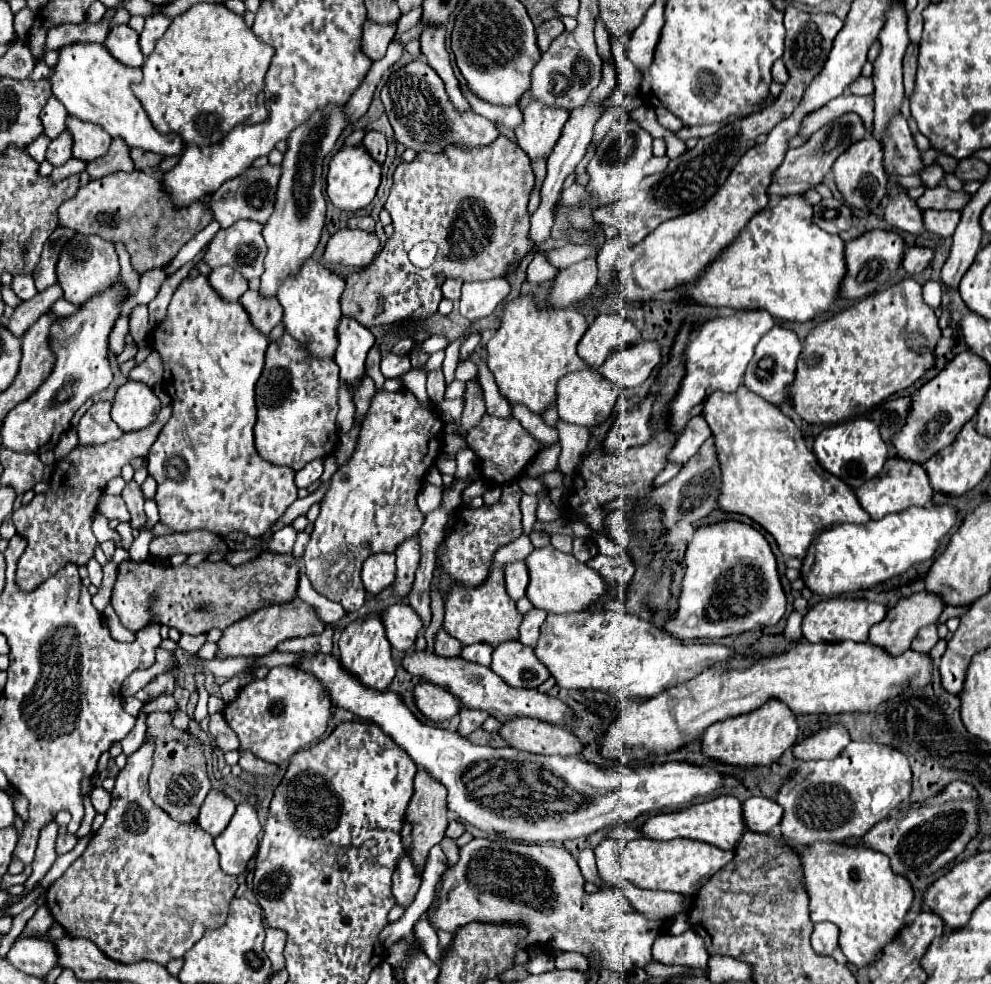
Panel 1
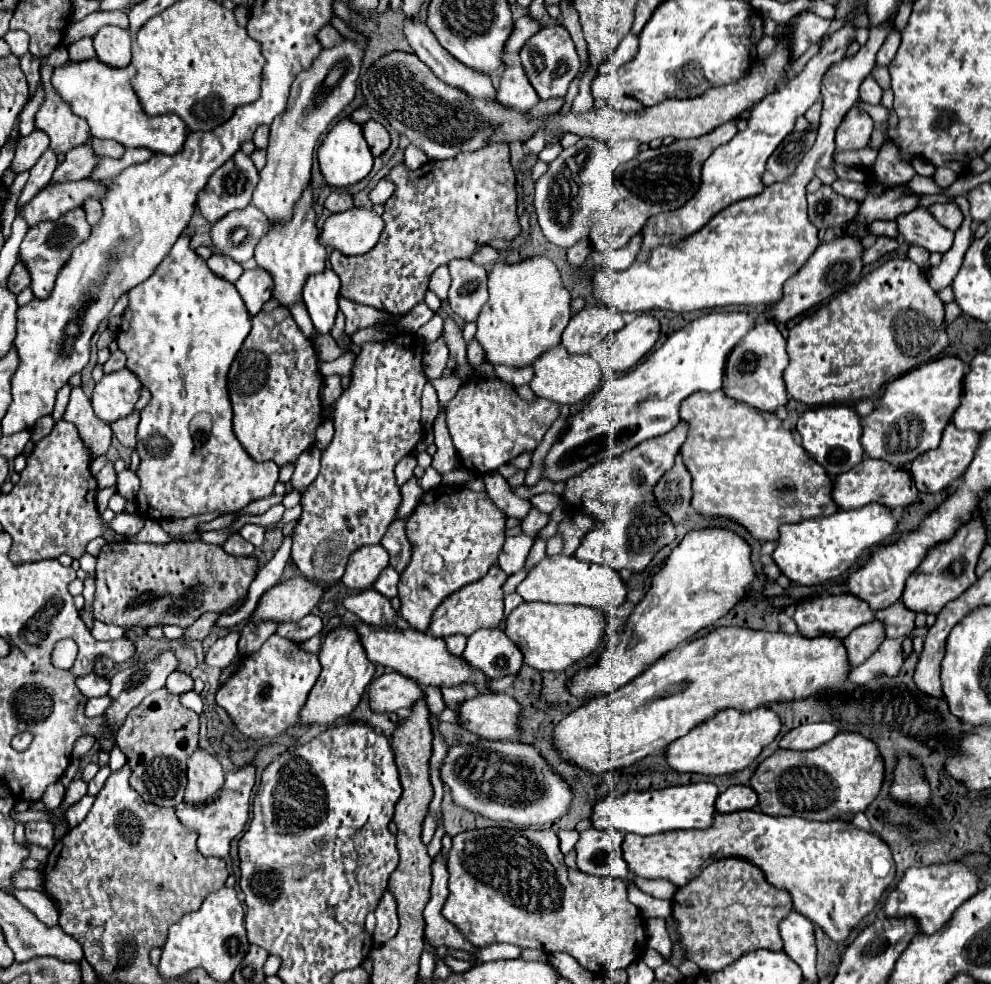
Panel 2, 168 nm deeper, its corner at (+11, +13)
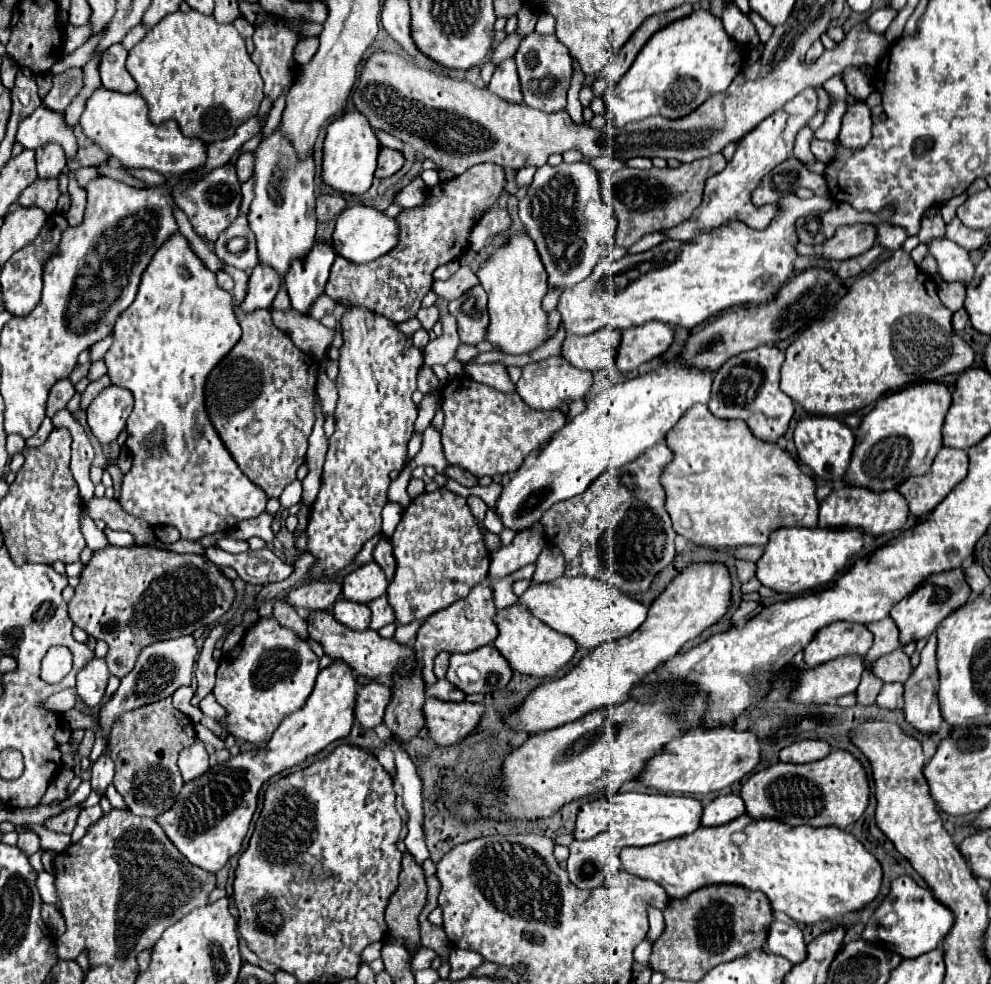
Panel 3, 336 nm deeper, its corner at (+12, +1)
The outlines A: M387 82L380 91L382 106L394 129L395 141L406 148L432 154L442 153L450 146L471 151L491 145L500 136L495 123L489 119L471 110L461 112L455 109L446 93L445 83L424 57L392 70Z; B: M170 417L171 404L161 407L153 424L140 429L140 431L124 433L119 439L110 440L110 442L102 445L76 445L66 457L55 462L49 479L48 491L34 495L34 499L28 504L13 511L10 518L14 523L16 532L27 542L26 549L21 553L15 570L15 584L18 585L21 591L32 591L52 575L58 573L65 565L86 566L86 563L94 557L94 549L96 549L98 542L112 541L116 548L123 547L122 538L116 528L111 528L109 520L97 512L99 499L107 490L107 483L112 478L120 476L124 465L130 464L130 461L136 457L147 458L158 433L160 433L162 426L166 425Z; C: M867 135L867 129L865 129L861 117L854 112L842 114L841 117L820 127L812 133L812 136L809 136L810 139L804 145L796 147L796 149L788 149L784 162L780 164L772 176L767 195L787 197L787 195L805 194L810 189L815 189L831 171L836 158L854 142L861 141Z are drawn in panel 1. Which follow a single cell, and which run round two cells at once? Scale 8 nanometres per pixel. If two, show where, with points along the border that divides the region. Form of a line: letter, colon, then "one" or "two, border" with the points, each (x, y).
A: one
B: two, border (96, 511), (93, 514), (91, 529), (98, 541)
C: one

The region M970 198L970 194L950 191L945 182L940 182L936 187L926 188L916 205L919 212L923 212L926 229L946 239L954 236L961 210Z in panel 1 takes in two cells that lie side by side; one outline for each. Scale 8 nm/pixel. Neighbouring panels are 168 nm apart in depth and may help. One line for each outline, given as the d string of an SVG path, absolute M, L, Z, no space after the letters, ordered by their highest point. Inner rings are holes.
M940 182L936 187L926 188L923 195L916 200L919 212L932 210L956 210L961 211L971 195L964 191L950 191L945 182Z
M930 209L929 212L923 212L922 218L926 229L946 239L954 236L961 218L961 211Z

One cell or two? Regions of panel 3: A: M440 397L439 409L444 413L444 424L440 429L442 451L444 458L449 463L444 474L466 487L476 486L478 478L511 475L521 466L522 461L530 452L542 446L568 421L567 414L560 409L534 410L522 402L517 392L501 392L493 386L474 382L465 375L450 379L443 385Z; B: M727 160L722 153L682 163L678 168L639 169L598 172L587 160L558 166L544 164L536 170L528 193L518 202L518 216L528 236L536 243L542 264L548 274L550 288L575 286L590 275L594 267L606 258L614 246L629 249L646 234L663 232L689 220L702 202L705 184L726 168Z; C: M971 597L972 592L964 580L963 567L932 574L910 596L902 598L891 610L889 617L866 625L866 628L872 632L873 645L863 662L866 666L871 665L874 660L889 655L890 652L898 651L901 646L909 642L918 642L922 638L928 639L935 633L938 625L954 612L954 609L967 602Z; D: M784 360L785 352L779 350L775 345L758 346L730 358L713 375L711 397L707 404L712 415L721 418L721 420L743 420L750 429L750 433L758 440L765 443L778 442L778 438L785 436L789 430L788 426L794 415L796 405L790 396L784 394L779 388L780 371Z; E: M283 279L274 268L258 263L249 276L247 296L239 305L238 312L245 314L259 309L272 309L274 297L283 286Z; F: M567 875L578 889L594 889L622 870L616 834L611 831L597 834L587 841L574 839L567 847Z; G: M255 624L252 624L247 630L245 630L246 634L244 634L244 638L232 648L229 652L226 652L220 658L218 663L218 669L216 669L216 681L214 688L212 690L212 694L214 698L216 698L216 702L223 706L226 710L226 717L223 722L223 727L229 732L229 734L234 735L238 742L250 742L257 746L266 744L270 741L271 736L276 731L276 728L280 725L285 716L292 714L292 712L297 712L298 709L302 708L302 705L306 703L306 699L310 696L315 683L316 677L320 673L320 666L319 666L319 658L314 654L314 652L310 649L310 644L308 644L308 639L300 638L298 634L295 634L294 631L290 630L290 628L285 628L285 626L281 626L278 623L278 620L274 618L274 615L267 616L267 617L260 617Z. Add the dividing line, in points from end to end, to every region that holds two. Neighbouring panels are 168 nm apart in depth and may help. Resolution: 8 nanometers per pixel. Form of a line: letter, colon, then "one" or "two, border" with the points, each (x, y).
A: two, border (449, 464), (457, 464), (477, 478)
B: two, border (599, 172), (598, 191), (601, 198), (613, 210), (616, 217), (615, 245)
C: two, border (889, 616), (897, 627), (898, 639), (901, 645)
D: one
E: one
F: one
G: one

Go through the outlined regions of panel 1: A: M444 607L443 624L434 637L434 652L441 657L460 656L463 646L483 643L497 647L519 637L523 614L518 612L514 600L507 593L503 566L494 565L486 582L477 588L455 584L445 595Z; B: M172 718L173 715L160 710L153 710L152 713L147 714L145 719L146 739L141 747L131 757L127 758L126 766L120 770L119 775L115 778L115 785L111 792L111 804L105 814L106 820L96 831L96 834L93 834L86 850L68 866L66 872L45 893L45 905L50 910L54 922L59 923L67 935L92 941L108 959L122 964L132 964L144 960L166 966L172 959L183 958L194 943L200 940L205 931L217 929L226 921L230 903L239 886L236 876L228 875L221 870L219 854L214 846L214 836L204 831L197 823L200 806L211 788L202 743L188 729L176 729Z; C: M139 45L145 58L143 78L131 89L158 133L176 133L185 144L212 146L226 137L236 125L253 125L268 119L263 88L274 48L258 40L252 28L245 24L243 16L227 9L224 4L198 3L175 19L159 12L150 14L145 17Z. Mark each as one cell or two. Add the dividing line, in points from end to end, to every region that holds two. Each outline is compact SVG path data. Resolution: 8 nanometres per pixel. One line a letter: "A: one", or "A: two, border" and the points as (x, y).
A: two, border (441, 628), (453, 636), (462, 646)
B: two, border (146, 739), (152, 744), (147, 783), (150, 799), (172, 818), (180, 822), (196, 822)
C: two, border (172, 19), (166, 30), (155, 42), (152, 50), (144, 57)

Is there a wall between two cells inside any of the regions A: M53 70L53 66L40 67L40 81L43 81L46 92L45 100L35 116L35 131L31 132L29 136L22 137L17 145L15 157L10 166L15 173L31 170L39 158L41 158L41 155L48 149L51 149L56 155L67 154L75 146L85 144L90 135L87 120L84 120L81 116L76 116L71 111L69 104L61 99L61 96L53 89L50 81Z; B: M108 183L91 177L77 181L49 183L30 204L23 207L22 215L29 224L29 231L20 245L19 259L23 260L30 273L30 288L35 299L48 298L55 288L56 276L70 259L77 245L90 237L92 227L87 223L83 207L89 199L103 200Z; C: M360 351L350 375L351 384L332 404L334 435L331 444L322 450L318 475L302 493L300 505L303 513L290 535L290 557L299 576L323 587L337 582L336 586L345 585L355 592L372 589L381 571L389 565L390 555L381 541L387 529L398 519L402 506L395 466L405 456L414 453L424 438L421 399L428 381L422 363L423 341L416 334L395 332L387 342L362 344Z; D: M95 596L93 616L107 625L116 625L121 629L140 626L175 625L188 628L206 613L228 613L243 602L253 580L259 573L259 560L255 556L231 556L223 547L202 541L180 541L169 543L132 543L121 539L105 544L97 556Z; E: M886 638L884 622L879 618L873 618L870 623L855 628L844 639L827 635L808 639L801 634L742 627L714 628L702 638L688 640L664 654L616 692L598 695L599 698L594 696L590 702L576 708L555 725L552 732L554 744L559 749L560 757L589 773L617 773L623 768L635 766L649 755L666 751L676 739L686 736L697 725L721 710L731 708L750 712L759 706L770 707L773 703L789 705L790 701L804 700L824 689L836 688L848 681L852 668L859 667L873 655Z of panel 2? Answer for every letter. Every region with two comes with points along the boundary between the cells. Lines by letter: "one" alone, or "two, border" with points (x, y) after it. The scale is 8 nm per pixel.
A: two, border (35, 129), (38, 128), (47, 135), (50, 140), (50, 148)
B: two, border (82, 209), (75, 207), (56, 219), (39, 221), (30, 227)
C: two, border (380, 544), (364, 544), (355, 549), (348, 556), (341, 583)
D: one
E: two, border (843, 639), (847, 662), (851, 669)

